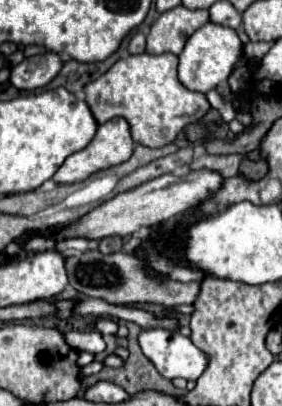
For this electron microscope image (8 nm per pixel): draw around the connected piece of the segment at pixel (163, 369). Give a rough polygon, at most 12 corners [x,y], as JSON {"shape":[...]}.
{"shape":[[143,331],[139,345],[167,379],[199,379],[207,353],[177,331]]}

